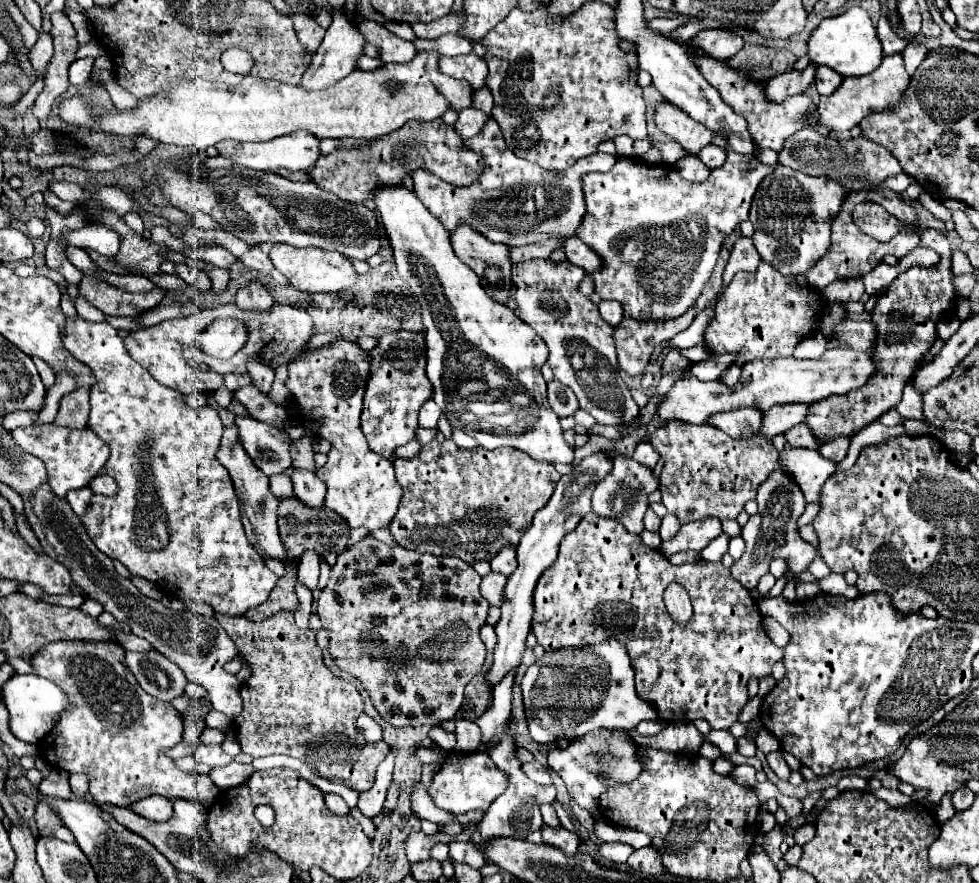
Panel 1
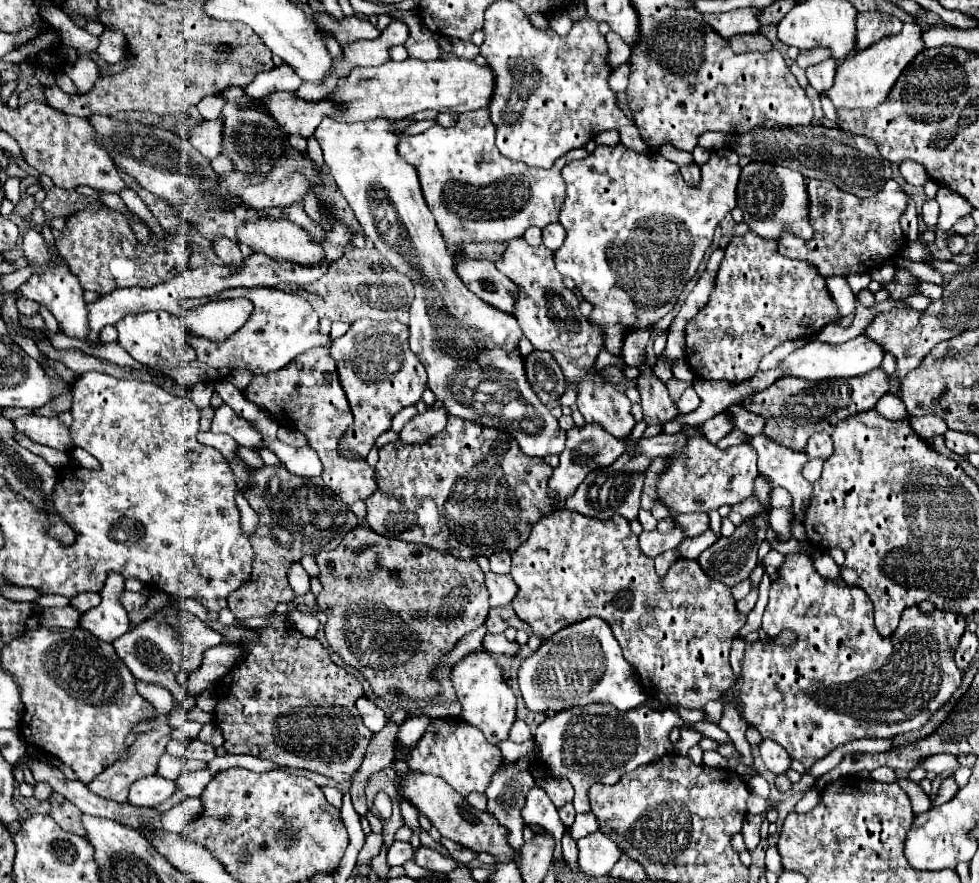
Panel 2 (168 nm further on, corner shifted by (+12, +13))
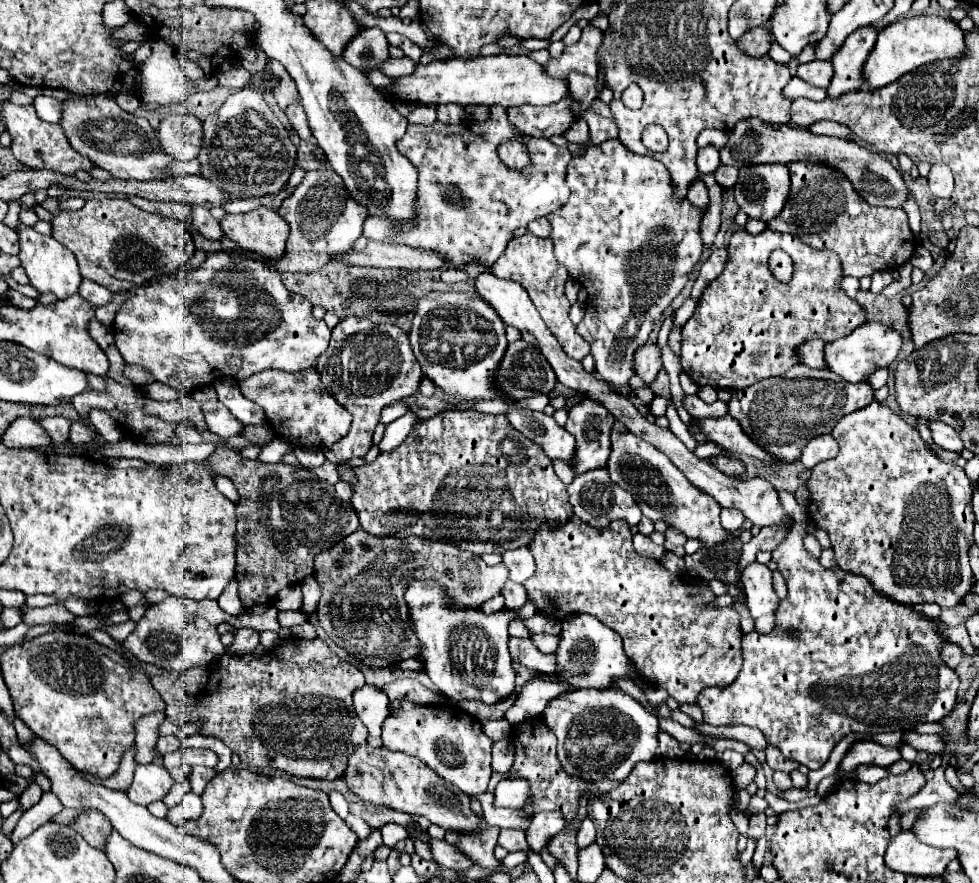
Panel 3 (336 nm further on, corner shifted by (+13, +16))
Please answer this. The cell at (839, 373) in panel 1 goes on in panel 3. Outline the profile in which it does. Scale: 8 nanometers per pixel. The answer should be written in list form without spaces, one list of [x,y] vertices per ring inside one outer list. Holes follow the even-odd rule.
[[[866,322],[858,326],[850,336],[834,340],[826,344],[826,362],[832,372],[848,382],[864,382],[872,376],[878,368],[888,368],[900,354],[902,348],[902,334],[892,326],[882,322]]]

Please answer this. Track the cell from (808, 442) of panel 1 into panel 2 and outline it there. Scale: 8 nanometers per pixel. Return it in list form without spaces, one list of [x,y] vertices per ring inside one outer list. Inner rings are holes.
[[[741,405],[731,407],[731,413],[733,413],[735,429],[739,429],[739,431],[743,431],[747,435],[759,435],[759,433],[763,433],[765,419],[761,419],[761,415],[753,415],[751,411],[747,411]]]

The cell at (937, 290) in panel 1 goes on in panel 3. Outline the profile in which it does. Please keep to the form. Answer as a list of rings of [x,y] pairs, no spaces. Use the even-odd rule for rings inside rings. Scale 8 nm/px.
[[[800,364],[800,366],[790,368],[782,376],[760,380],[744,390],[734,390],[728,402],[728,414],[740,422],[740,426],[744,428],[744,434],[748,434],[754,444],[758,444],[766,452],[772,452],[776,460],[792,464],[800,460],[800,452],[808,440],[820,434],[830,434],[842,416],[856,412],[860,408],[866,408],[872,402],[872,398],[874,398],[874,390],[868,386],[868,382],[858,382],[858,384],[844,382],[834,372],[814,370],[814,368]]]

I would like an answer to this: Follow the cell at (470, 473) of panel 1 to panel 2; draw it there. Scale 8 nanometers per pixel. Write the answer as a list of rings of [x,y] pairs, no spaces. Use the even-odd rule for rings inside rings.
[[[449,417],[445,431],[425,443],[413,445],[399,439],[383,445],[379,449],[379,463],[375,469],[379,489],[365,501],[367,525],[379,535],[423,543],[463,559],[477,555],[489,557],[497,551],[513,553],[521,543],[525,543],[537,519],[555,509],[555,499],[547,487],[551,467],[543,459],[523,455],[517,441],[507,431],[487,429],[457,417]]]

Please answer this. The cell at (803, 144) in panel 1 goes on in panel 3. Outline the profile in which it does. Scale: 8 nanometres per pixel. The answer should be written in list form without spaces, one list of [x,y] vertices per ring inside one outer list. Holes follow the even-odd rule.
[[[756,118],[742,120],[740,124],[734,126],[732,132],[728,132],[728,144],[720,150],[720,162],[724,166],[734,166],[734,168],[742,168],[748,164],[788,164],[794,160],[830,164],[832,168],[840,170],[848,180],[852,180],[856,192],[872,206],[902,208],[910,194],[908,184],[902,178],[900,170],[896,170],[884,156],[874,154],[852,140],[814,136],[808,130],[790,124],[768,124]]]

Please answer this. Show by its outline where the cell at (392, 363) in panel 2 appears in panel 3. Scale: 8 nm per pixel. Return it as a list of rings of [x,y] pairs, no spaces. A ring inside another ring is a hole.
[[[364,318],[340,320],[332,330],[328,352],[324,352],[320,360],[316,360],[314,368],[316,372],[320,372],[320,380],[324,388],[328,388],[328,394],[352,414],[348,436],[332,448],[324,450],[330,462],[364,458],[364,454],[372,446],[372,434],[380,420],[382,408],[414,394],[422,380],[422,370],[414,360],[406,332],[396,328],[394,324],[376,326]]]

